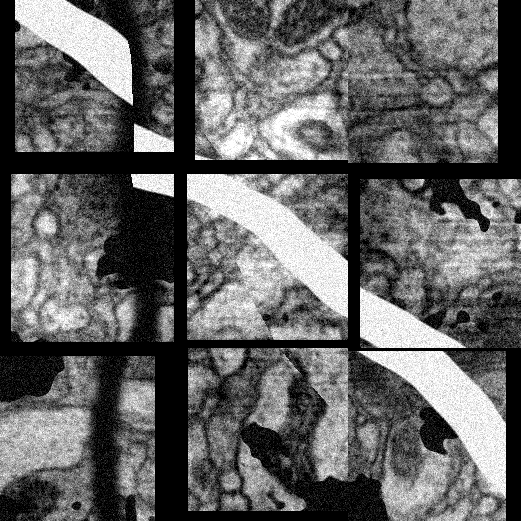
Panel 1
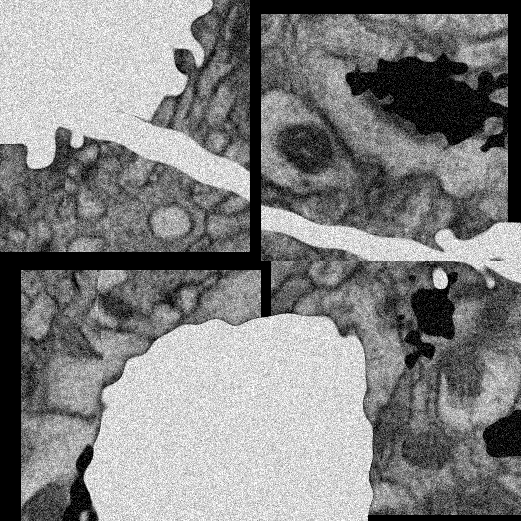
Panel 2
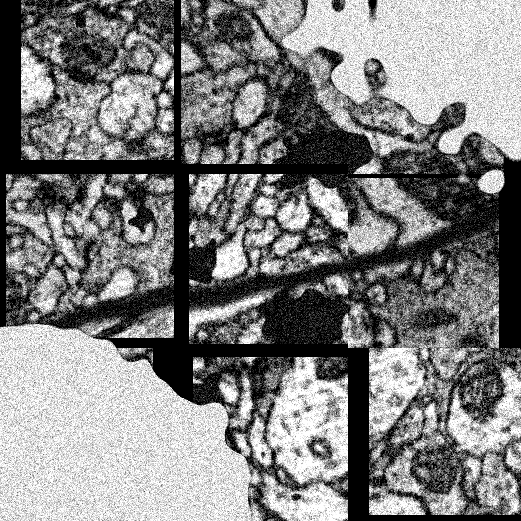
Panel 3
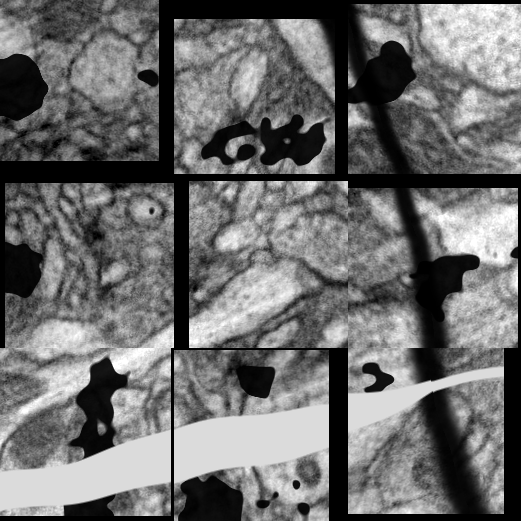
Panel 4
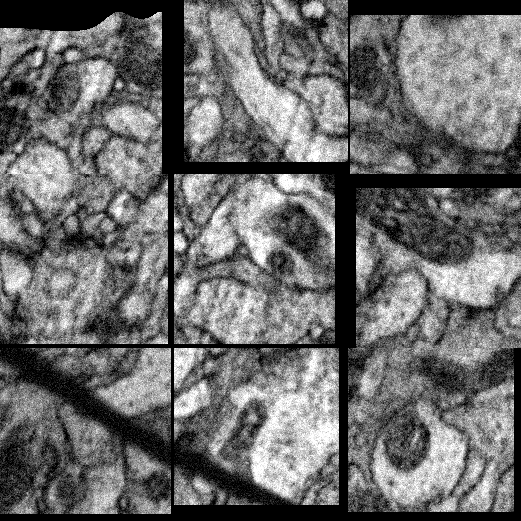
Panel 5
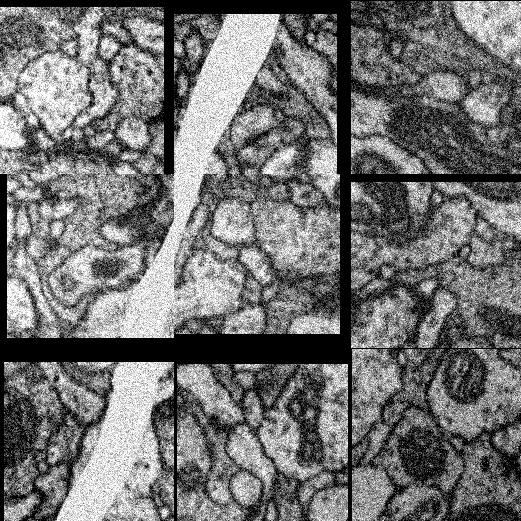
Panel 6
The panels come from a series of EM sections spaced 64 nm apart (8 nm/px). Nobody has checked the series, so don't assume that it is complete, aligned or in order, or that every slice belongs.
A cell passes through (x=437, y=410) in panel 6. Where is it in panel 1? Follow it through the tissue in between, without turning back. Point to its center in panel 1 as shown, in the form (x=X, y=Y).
(x=417, y=471)

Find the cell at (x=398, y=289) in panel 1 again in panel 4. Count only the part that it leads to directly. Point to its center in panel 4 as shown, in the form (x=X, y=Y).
(x=333, y=248)

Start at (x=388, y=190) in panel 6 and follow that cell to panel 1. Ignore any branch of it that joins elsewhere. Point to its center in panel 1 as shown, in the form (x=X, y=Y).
(x=337, y=152)

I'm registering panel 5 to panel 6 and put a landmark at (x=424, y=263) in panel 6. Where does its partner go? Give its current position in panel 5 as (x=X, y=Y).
(x=377, y=335)

